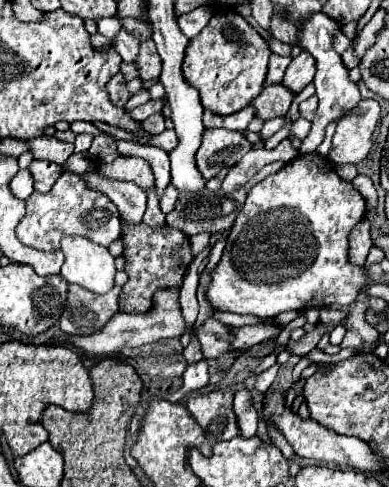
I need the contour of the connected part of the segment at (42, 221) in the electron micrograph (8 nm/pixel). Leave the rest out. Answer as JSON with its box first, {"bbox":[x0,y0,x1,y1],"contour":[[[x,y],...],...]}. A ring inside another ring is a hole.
{"bbox":[17,170,121,250],"contour":[[[65,170],[55,186],[47,194],[33,192],[27,200],[27,214],[17,226],[17,238],[35,250],[57,250],[61,238],[65,236],[83,236],[101,246],[109,246],[121,238],[121,220],[117,206],[109,200],[107,194],[89,188],[85,176]]]}

